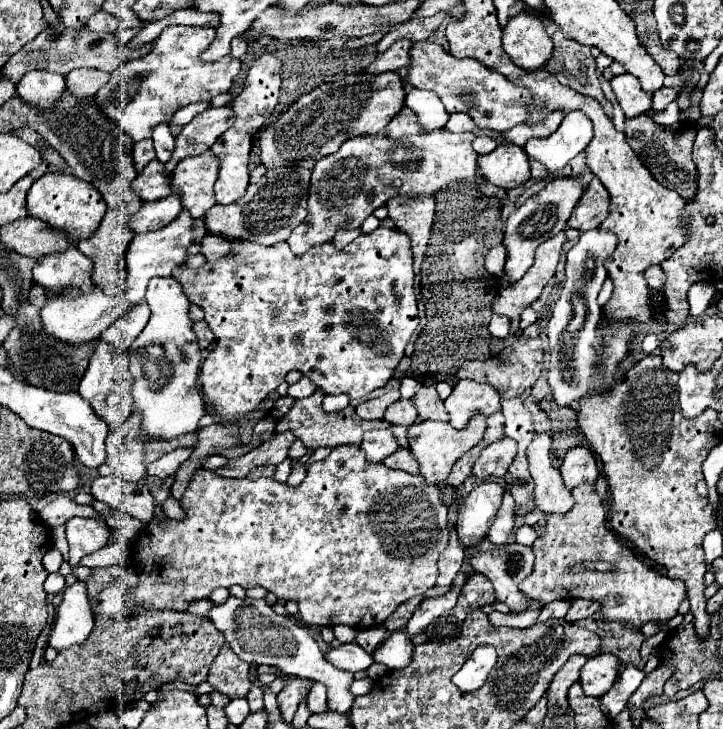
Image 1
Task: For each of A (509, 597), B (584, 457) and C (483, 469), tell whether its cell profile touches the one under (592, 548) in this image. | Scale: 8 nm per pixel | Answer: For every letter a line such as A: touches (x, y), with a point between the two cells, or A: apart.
A: touches (528, 575)
B: touches (581, 484)
C: apart

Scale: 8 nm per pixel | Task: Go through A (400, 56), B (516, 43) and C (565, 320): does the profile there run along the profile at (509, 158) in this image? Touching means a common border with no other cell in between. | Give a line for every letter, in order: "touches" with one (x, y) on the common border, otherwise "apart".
A: apart
B: apart
C: apart

